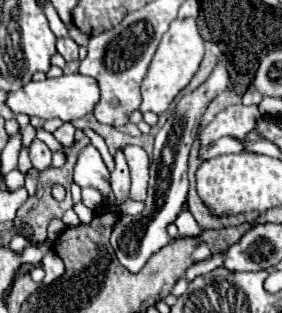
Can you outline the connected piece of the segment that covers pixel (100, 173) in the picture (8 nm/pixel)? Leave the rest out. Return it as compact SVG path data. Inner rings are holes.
M89 144L81 150L77 164L75 164L75 172L73 172L73 180L85 188L85 186L93 186L97 190L101 190L103 200L105 202L113 202L113 192L109 186L109 170L99 154L99 150Z

